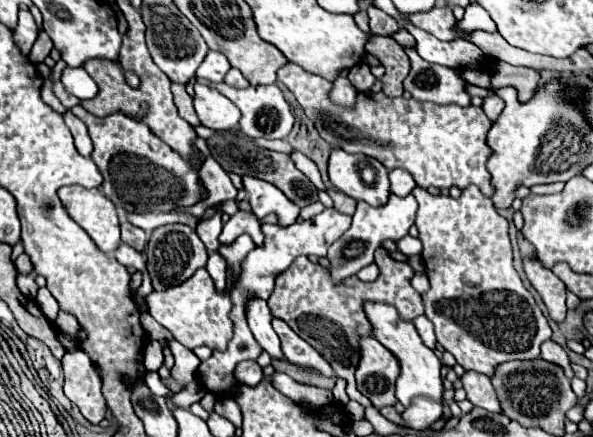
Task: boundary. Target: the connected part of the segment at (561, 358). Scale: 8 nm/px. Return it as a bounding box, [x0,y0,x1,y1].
[542,340,574,378]

